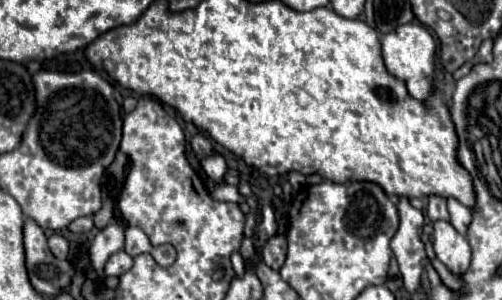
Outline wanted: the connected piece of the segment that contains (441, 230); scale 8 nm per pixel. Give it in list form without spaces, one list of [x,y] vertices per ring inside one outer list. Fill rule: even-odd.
[[[434,223],[434,251],[436,257],[456,275],[462,275],[470,265],[470,245],[450,223]]]

